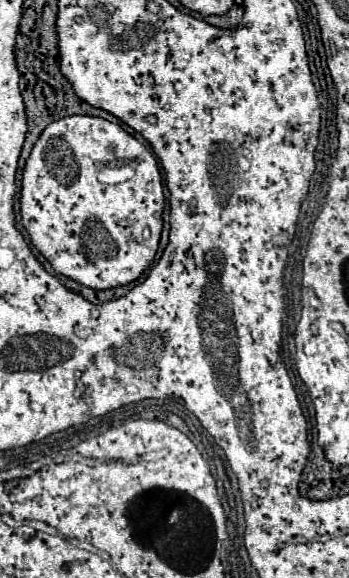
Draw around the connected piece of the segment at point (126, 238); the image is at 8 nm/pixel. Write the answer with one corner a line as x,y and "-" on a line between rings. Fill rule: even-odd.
72,115
52,121
38,137
22,173
20,215
32,245
46,257
56,273
90,289
112,289
134,283
152,263
162,233
162,179
156,157
118,123
100,117
-
104,165
132,165
134,177
118,185
100,185
96,175

